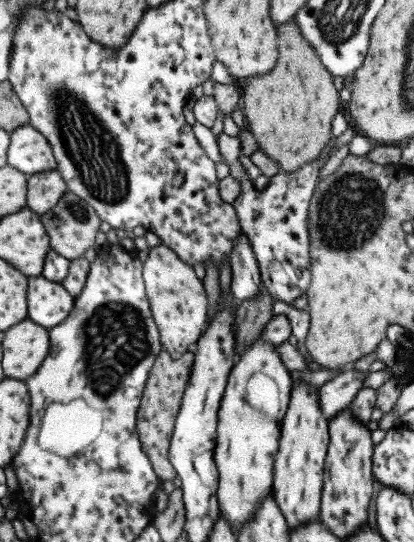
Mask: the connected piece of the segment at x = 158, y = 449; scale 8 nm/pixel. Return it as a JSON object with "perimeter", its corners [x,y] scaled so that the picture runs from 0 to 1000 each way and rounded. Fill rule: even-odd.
{"perimeter":[[[466,644],[430,659],[430,664],[420,664],[399,646],[384,649],[341,731],[331,764],[331,795],[343,830],[357,839],[372,871],[391,891],[403,886],[418,887],[428,878],[428,871],[408,847],[408,823],[447,712],[454,710],[459,694],[464,694],[469,659]]]}

